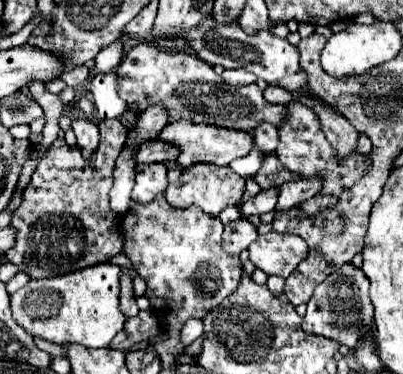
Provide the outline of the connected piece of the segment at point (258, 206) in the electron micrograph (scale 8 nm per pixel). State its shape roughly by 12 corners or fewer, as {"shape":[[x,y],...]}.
{"shape":[[277,187],[261,189],[243,203],[241,217],[275,211]]}

